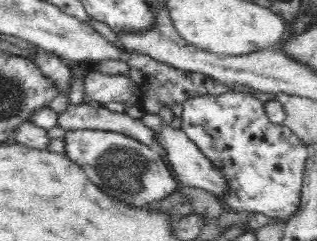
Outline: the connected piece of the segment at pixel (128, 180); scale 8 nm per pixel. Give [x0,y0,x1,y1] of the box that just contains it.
[65,129,181,207]

